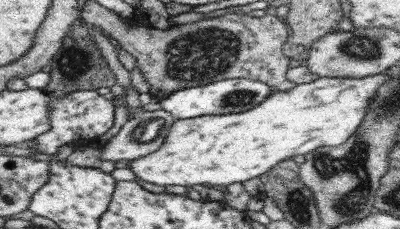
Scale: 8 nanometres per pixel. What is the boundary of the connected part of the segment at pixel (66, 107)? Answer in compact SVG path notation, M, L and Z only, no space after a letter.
M97 90L75 91L62 97L53 97L51 101L51 112L49 120L51 128L48 133L38 137L32 143L25 145L33 147L39 153L48 153L48 155L58 155L60 147L68 145L70 141L78 139L98 139L100 135L108 133L114 125L114 103L107 97L104 97Z

